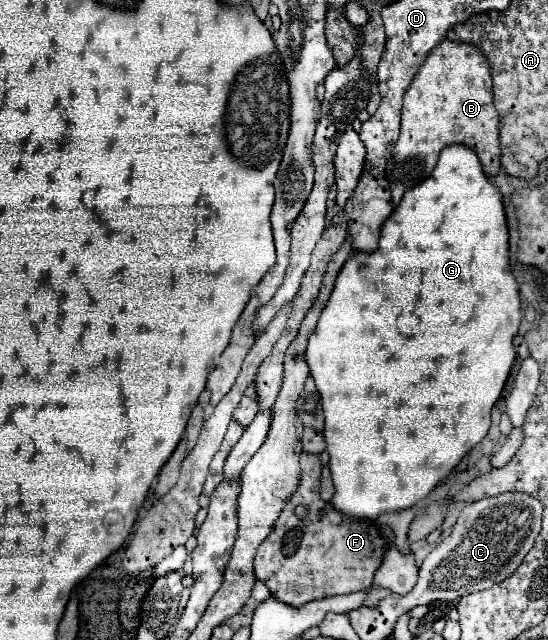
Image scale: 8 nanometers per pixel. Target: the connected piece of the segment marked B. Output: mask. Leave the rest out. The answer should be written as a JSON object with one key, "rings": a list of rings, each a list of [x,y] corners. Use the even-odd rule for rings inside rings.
{"rings":[[[443,40],[417,72],[403,100],[401,134],[387,162],[391,202],[397,208],[405,190],[417,186],[431,174],[439,152],[447,144],[465,144],[477,152],[483,172],[495,178],[499,172],[499,116],[493,106],[491,68],[485,56],[463,42]]]}

